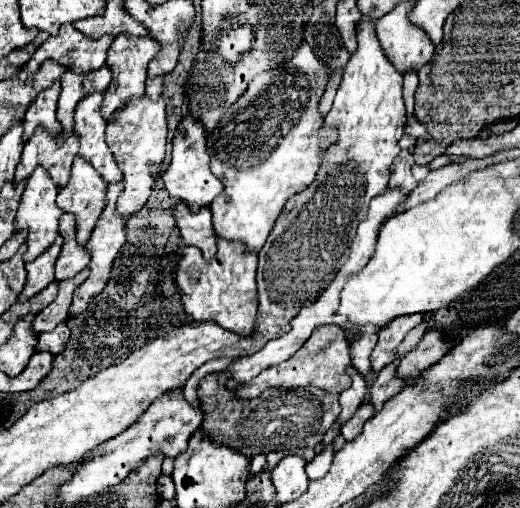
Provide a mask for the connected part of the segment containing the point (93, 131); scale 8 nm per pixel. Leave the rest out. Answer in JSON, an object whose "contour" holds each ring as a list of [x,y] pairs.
{"contour":[[[93,91],[83,101],[77,103],[75,109],[75,131],[79,133],[81,147],[79,155],[83,155],[107,183],[117,183],[123,179],[123,171],[115,163],[115,155],[105,141],[107,121],[101,115],[103,93]]]}

